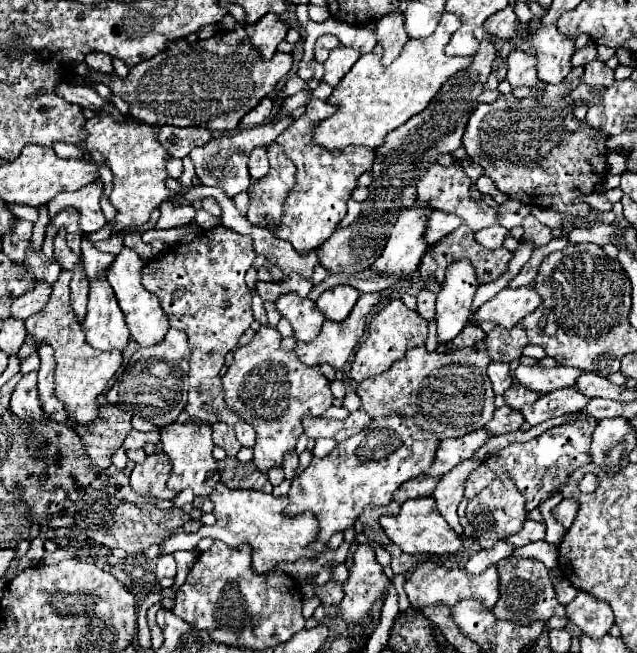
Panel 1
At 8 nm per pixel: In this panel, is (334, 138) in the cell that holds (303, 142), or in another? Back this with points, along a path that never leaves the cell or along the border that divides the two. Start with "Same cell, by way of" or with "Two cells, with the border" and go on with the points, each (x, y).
Two cells, with the border (327, 101), (337, 105), (336, 113), (325, 121), (319, 122), (314, 127), (314, 141), (330, 151), (344, 150), (352, 145), (363, 145), (373, 149)

